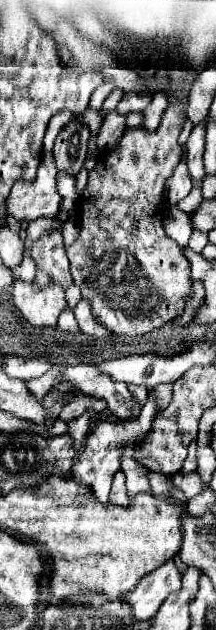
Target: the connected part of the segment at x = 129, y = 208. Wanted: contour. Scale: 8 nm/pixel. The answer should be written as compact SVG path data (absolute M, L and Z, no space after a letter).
M173 99L163 117L161 117L161 123L155 131L147 131L145 127L133 127L133 129L125 129L123 137L119 139L119 143L115 145L115 149L111 149L109 153L105 153L97 165L89 171L89 181L87 181L87 187L81 195L81 203L79 205L79 219L81 219L81 233L79 233L79 239L75 241L75 245L67 247L67 257L71 261L71 275L73 275L73 283L81 289L81 295L83 299L87 299L91 303L91 311L95 315L95 319L105 327L109 329L111 333L117 333L117 335L143 335L143 333L149 333L165 323L169 323L173 317L177 317L181 311L183 311L183 305L185 305L185 299L191 295L191 277L189 277L189 263L187 259L183 257L183 251L181 247L169 239L163 231L163 215L165 215L165 197L163 197L163 191L165 191L165 183L167 179L173 175L175 167L179 165L181 161L181 155L183 155L183 147L179 145L179 133L181 133L181 127L187 119L185 115L185 109L187 109L187 103L183 99Z

